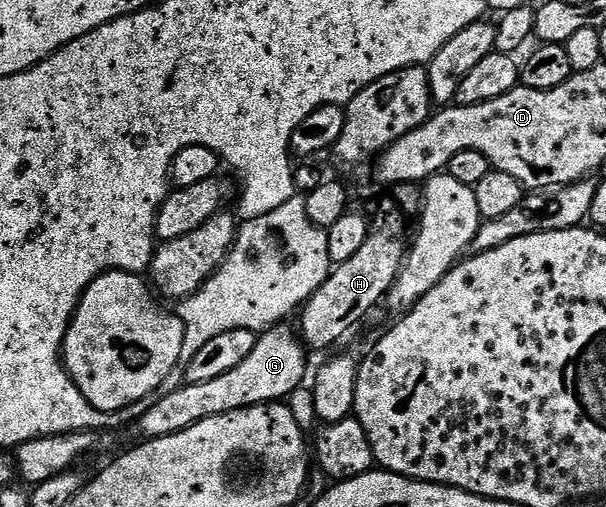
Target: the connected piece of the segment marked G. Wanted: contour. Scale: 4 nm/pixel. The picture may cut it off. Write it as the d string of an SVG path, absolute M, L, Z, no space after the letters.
M277 324L263 331L246 360L242 360L242 364L238 364L236 368L230 368L230 372L218 376L218 380L206 380L206 384L197 386L180 384L177 390L170 391L165 398L157 397L151 403L153 406L140 418L143 437L151 440L170 436L193 426L195 422L213 418L216 414L234 412L247 406L276 404L287 399L305 381L304 369L308 362L304 359L306 347L297 331L284 325L288 324Z

